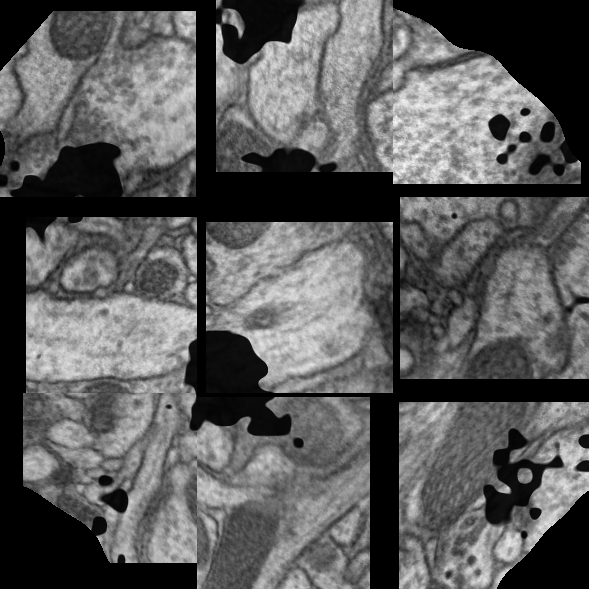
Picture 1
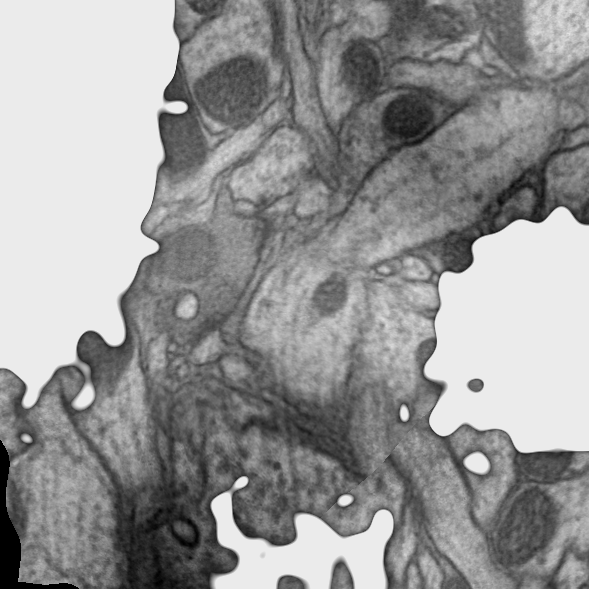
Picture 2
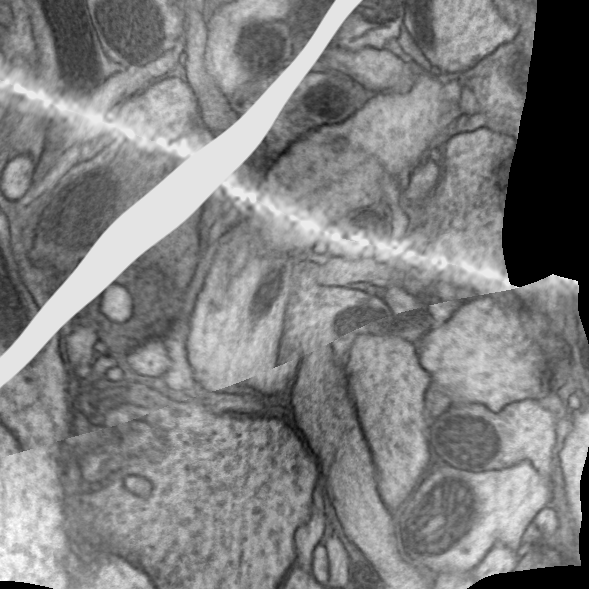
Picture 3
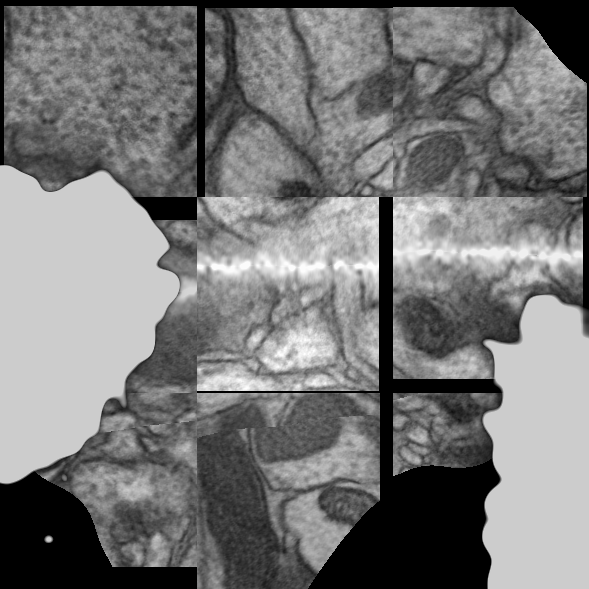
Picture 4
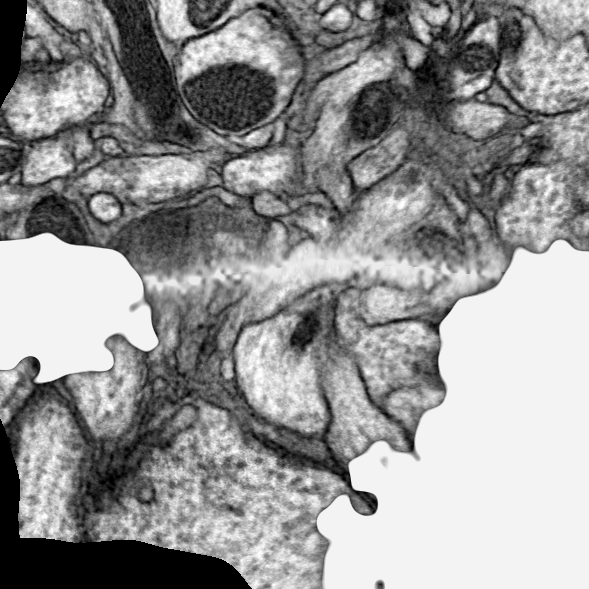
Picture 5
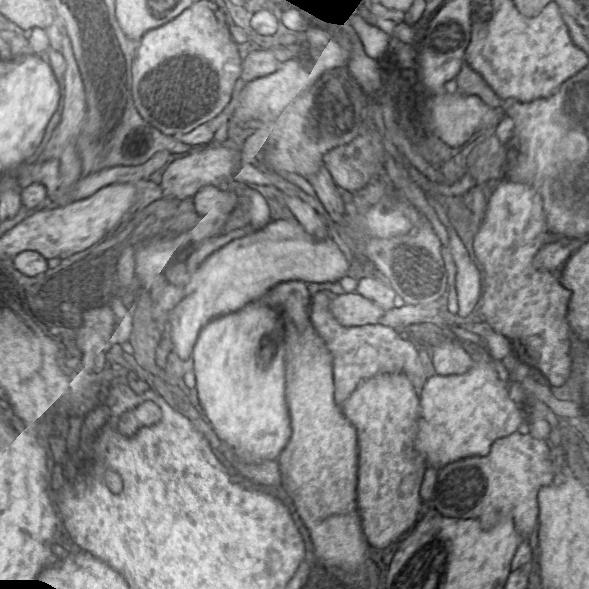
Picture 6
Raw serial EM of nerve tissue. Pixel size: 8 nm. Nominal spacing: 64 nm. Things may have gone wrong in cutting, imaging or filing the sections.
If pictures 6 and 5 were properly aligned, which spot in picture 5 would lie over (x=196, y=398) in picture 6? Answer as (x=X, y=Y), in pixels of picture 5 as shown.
(x=235, y=388)

